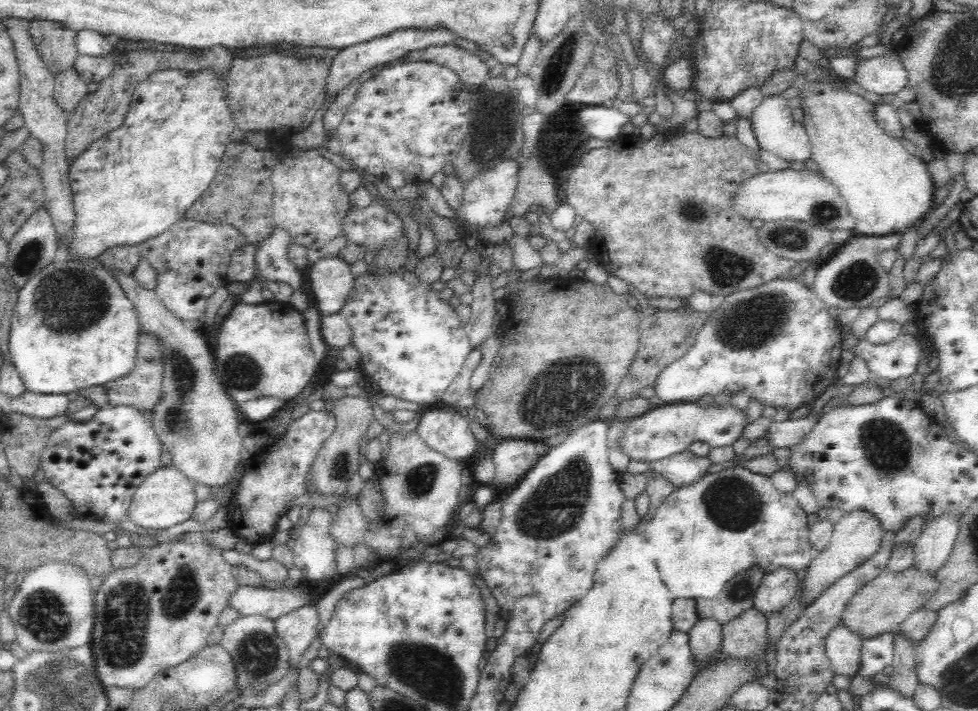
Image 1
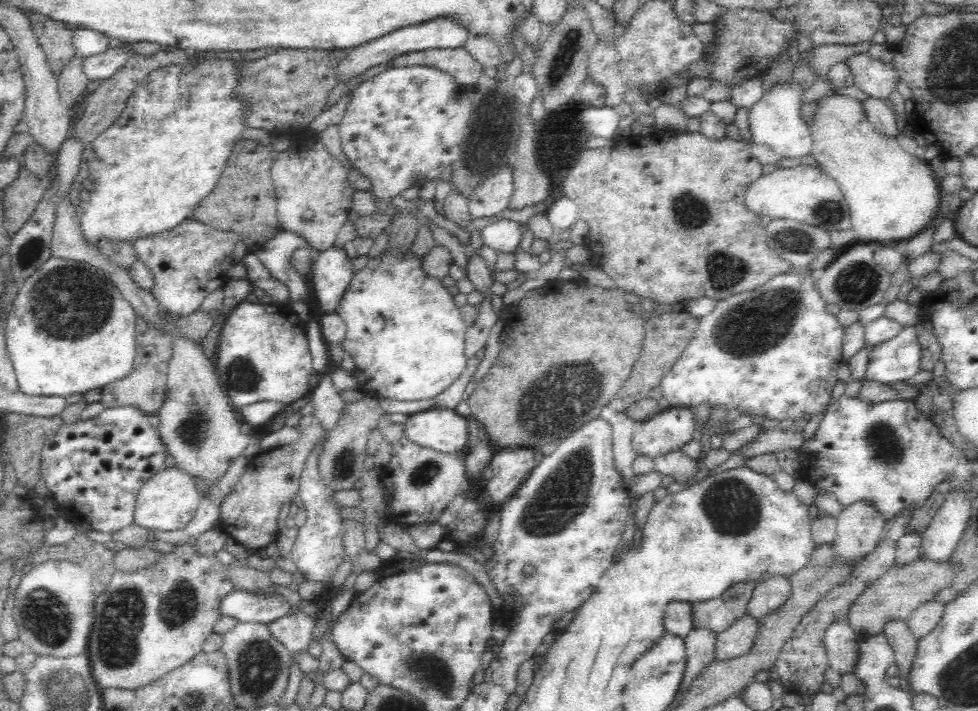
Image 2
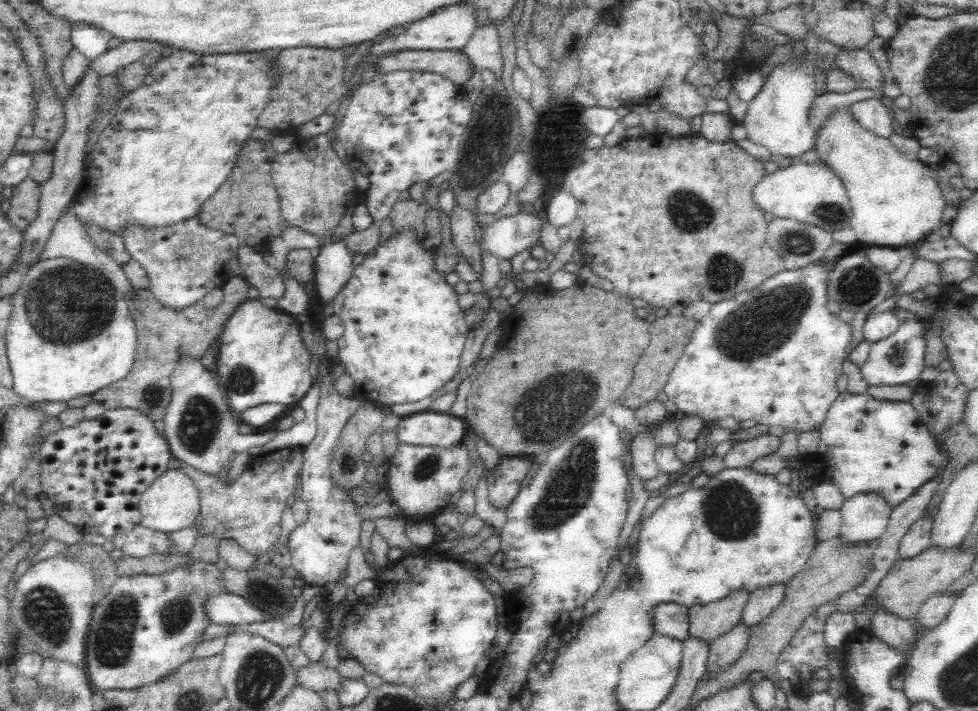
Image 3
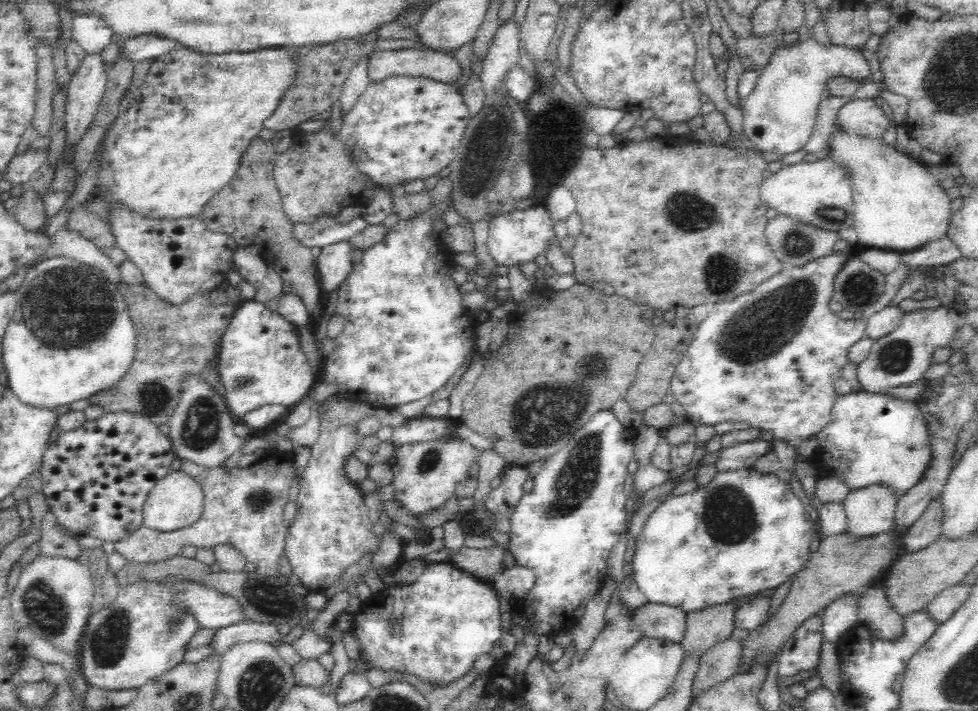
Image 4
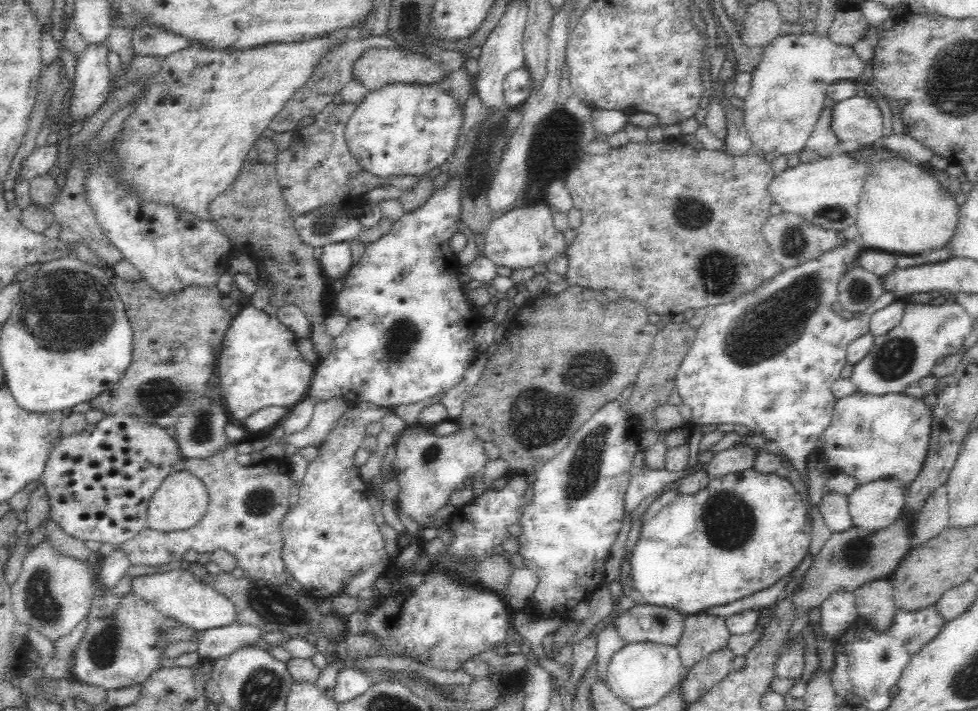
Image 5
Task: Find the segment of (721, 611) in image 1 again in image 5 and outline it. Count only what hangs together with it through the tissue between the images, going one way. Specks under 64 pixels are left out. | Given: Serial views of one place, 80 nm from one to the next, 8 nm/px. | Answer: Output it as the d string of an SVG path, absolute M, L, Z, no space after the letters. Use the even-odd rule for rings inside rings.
M700 611L686 615L685 627L676 645L683 668L692 668L701 658L726 646L731 636L726 615Z

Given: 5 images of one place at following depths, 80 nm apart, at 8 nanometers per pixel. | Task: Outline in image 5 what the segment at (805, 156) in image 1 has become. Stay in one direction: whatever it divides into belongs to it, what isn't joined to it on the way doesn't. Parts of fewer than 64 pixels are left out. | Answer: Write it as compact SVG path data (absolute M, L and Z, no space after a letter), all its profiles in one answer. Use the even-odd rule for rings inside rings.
M818 33L778 36L764 46L764 56L754 70L750 92L744 97L743 121L751 144L762 154L797 154L816 126L819 112L824 108L827 86L838 79L855 79L864 72L864 61L851 46L834 44L828 36Z

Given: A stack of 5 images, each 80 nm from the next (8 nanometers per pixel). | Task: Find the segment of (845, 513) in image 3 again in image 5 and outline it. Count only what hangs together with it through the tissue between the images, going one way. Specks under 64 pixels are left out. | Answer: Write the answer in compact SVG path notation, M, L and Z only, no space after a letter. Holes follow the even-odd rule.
M894 479L858 485L848 496L852 527L864 532L879 532L901 519L906 488Z

